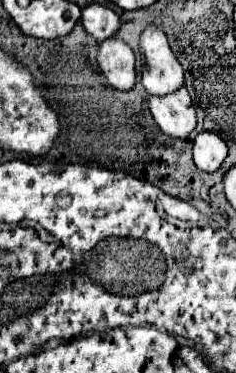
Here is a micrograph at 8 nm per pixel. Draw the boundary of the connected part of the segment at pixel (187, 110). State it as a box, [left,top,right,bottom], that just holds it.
[150,88,196,138]

